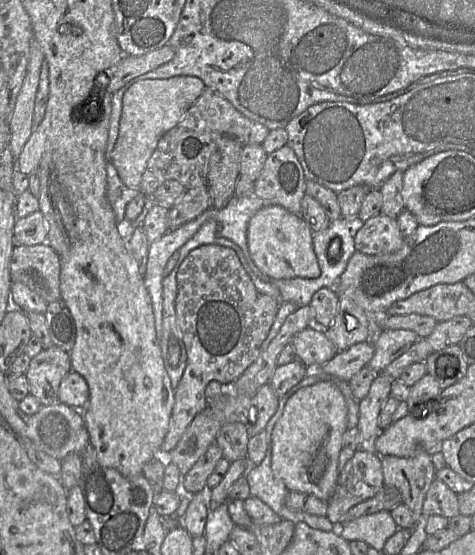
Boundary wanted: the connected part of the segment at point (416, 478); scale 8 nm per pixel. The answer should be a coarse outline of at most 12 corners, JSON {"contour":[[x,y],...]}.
{"contour":[[431,454],[381,458],[415,525],[437,470]]}

